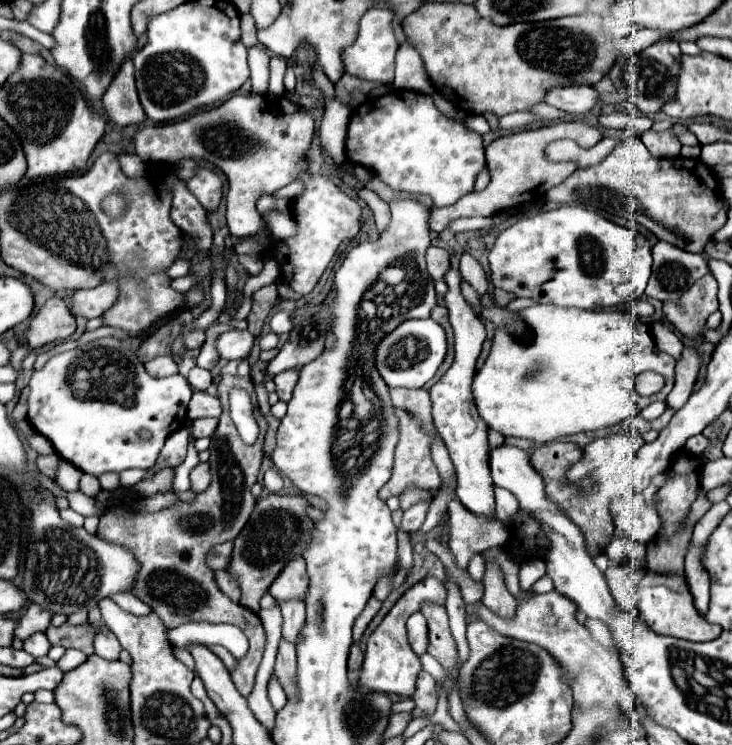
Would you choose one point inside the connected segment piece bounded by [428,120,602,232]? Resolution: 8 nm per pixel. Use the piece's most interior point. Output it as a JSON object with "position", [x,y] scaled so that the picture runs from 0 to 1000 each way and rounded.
{"position":[708,228]}

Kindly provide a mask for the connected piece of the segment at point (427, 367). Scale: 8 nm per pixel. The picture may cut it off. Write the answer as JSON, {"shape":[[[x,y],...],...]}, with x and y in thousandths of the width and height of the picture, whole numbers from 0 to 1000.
{"shape":[[[590,427],[560,430],[549,432],[544,443],[538,443],[522,456],[522,464],[516,464],[514,475],[514,491],[533,521],[541,518],[577,521],[596,502],[607,478],[609,478],[609,448],[604,438],[596,435]]]}

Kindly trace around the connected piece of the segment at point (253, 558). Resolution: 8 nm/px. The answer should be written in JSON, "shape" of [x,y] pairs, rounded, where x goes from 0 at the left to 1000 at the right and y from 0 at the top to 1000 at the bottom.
{"shape":[[[366,663],[363,668],[355,668],[339,703],[320,725],[317,752],[309,760],[309,768],[320,773],[331,792],[328,811],[344,821],[352,824],[355,800],[366,792],[369,781],[380,773],[380,765],[396,749],[413,746],[413,738],[418,738],[418,728],[423,728],[423,711],[426,698],[418,693],[421,674],[413,666],[385,666],[385,663]]]}

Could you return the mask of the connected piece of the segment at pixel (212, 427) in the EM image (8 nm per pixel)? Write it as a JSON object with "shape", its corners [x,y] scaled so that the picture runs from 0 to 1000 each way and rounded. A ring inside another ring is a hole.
{"shape":[[[270,561],[262,566],[262,585],[265,588],[290,585],[295,580],[295,572],[298,572],[295,561]]]}

